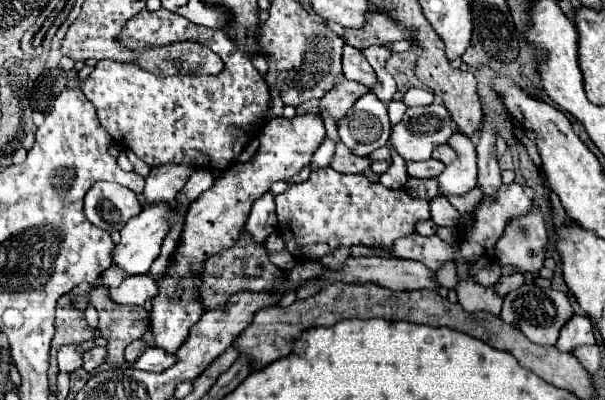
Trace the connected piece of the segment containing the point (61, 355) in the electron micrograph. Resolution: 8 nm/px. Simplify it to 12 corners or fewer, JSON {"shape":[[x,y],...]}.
{"shape":[[64,345],[58,351],[58,367],[72,373],[82,367],[82,349]]}

